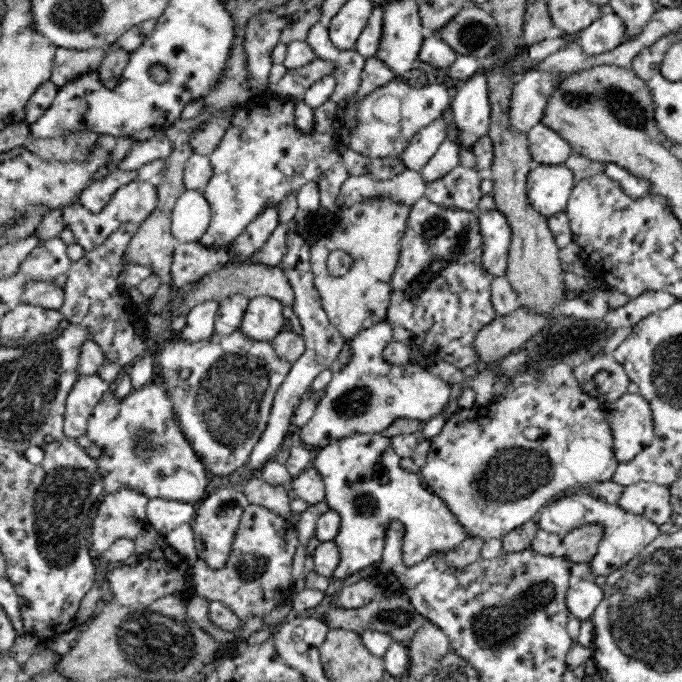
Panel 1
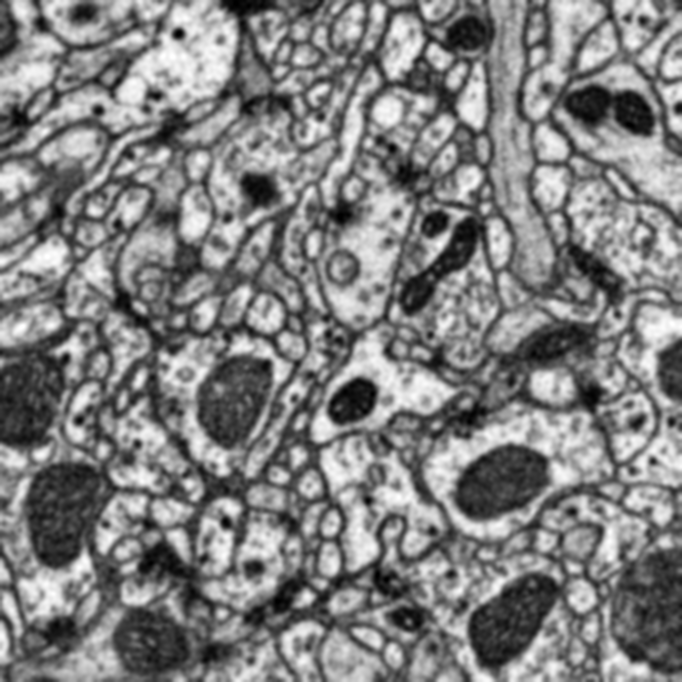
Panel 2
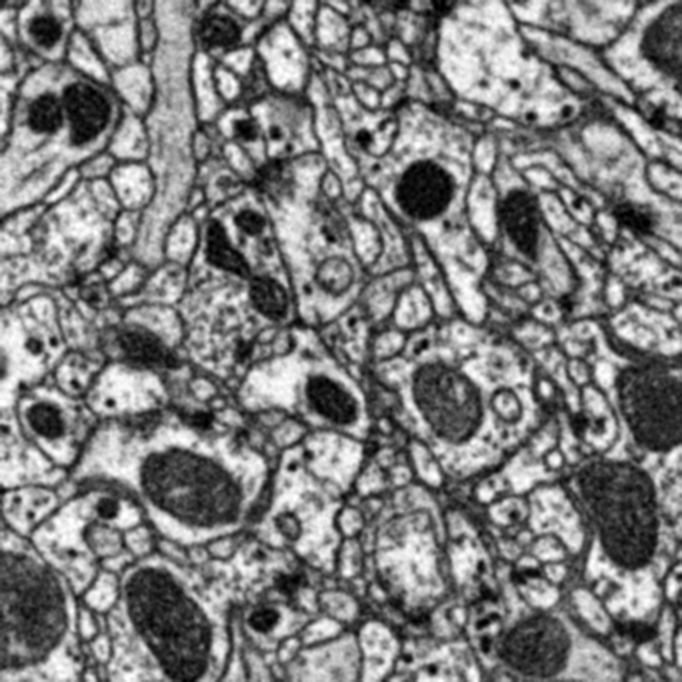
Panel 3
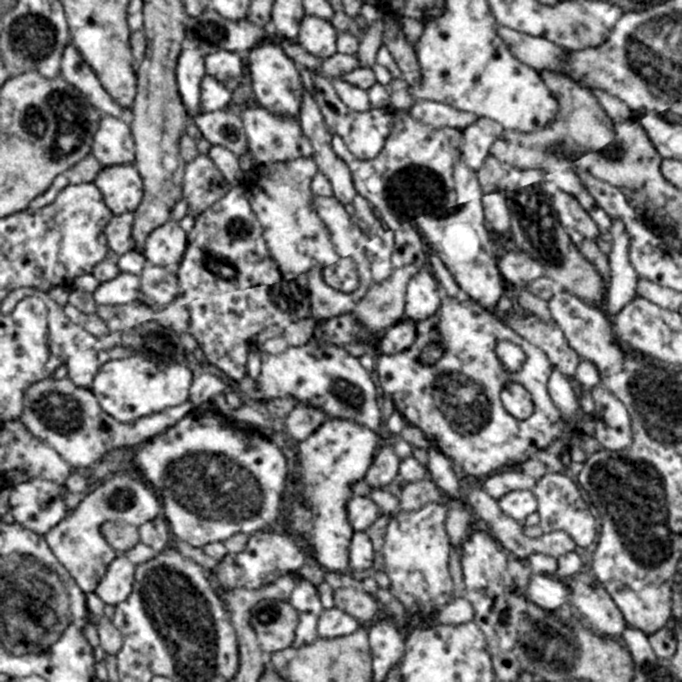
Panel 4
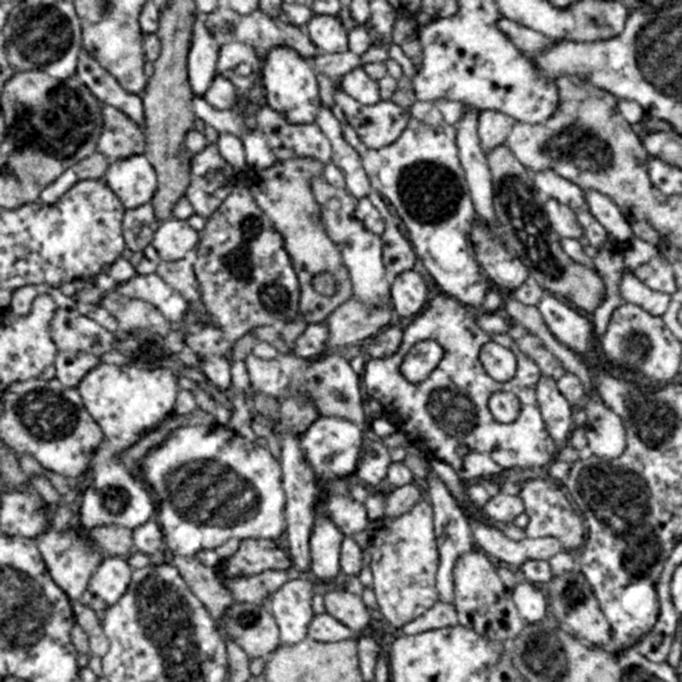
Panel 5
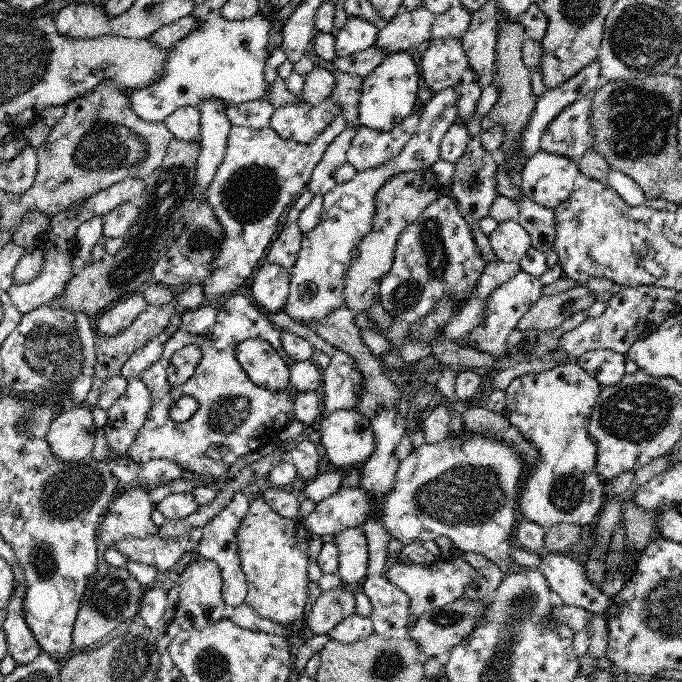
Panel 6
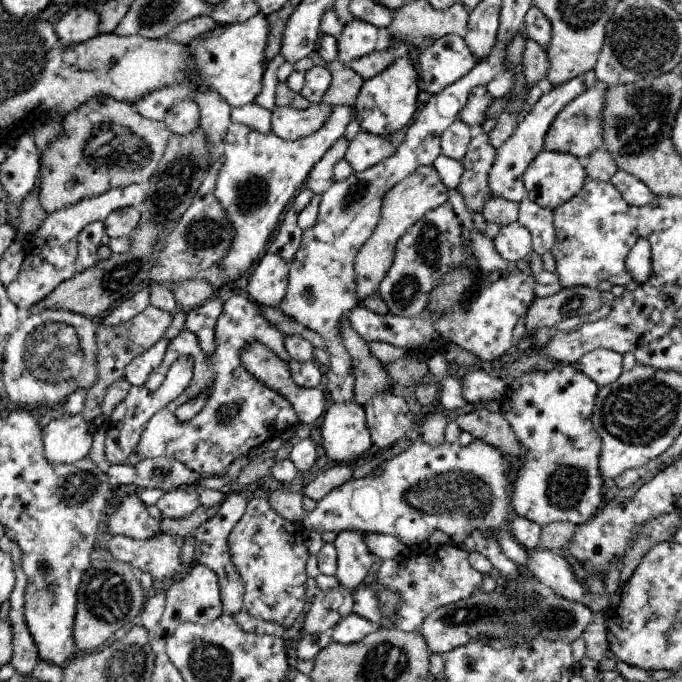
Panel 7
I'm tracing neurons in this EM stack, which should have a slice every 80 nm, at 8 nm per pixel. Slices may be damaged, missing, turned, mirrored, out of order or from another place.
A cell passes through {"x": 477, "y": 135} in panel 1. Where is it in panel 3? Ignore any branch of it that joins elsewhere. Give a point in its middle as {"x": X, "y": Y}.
{"x": 209, "y": 101}

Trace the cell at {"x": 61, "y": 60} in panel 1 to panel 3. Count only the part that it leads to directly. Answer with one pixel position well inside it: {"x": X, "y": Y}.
{"x": 560, "y": 51}

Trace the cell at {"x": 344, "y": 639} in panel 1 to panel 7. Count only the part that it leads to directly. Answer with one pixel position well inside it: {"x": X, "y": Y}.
{"x": 376, "y": 672}

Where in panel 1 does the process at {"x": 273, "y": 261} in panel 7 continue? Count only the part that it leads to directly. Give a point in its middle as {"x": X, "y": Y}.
{"x": 262, "y": 322}

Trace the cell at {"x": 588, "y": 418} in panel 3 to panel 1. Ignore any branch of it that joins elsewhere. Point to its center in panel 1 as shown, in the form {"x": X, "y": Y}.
{"x": 89, "y": 390}

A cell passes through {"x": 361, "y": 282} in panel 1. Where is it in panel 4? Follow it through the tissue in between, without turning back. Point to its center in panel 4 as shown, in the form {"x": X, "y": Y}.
{"x": 281, "y": 195}

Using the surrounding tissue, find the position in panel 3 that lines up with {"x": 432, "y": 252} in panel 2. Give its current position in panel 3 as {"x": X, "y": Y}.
{"x": 249, "y": 252}

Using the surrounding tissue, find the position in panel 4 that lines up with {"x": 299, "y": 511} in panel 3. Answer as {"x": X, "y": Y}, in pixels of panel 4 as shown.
{"x": 311, "y": 506}

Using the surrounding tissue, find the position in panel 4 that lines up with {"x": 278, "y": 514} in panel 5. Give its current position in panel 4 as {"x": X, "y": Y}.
{"x": 290, "y": 509}

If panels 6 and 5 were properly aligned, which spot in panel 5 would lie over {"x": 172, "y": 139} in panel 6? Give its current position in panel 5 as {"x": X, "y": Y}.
{"x": 509, "y": 139}

